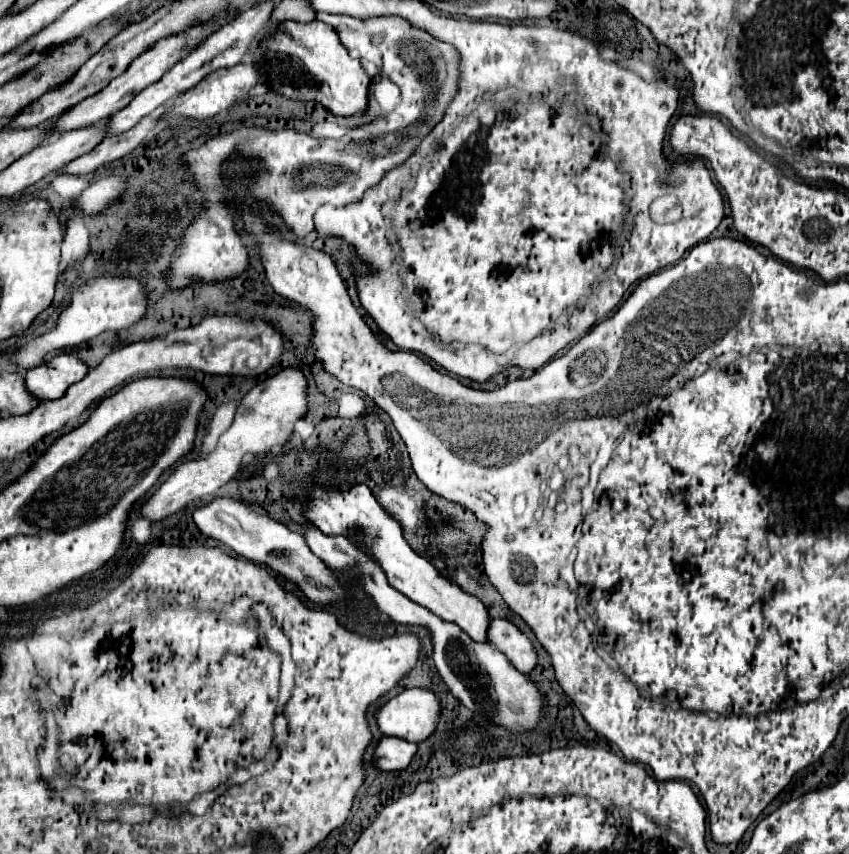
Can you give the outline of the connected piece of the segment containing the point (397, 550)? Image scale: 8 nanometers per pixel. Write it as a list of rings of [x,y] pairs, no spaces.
[[[357,485],[353,491],[335,491],[335,489],[321,489],[315,487],[309,493],[311,501],[305,509],[305,515],[317,529],[321,529],[325,535],[345,535],[347,539],[353,539],[361,543],[381,565],[385,571],[389,585],[407,595],[411,601],[419,603],[421,607],[429,609],[443,621],[459,625],[465,633],[469,633],[471,639],[475,641],[485,641],[487,637],[487,627],[489,627],[489,615],[485,605],[461,591],[455,583],[447,581],[445,577],[439,575],[439,571],[423,557],[419,557],[403,539],[401,527],[397,521],[393,521],[375,501],[371,489],[367,485]]]

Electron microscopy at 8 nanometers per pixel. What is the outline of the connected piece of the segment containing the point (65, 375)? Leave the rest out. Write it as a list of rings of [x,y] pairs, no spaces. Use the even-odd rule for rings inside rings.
[[[63,353],[53,357],[49,363],[29,369],[25,373],[25,385],[37,399],[59,399],[65,395],[67,387],[81,381],[89,367],[77,357]]]

